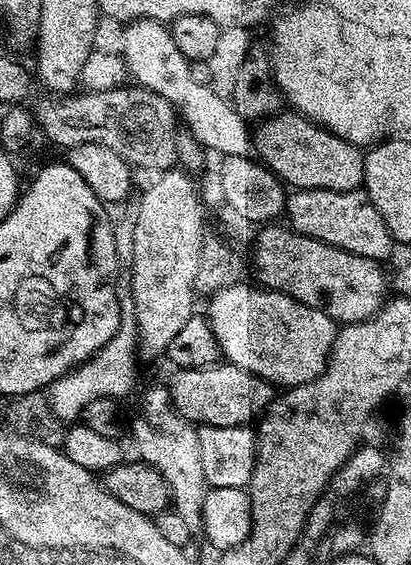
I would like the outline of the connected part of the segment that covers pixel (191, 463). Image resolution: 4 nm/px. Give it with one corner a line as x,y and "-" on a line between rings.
147,387
139,399
139,412
131,419
131,439
135,442
135,451
140,460
148,463
167,482
167,494
170,506
181,517
185,517
193,533
203,530
203,506
209,484
205,469
201,469
201,451
199,432
196,424
189,422
175,408
170,390
163,387

